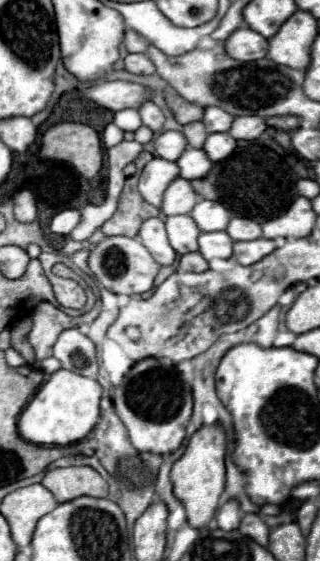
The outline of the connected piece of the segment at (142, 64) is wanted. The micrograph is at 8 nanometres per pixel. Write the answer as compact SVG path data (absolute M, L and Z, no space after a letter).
M127 54L125 70L131 74L155 74L155 66L147 54Z

